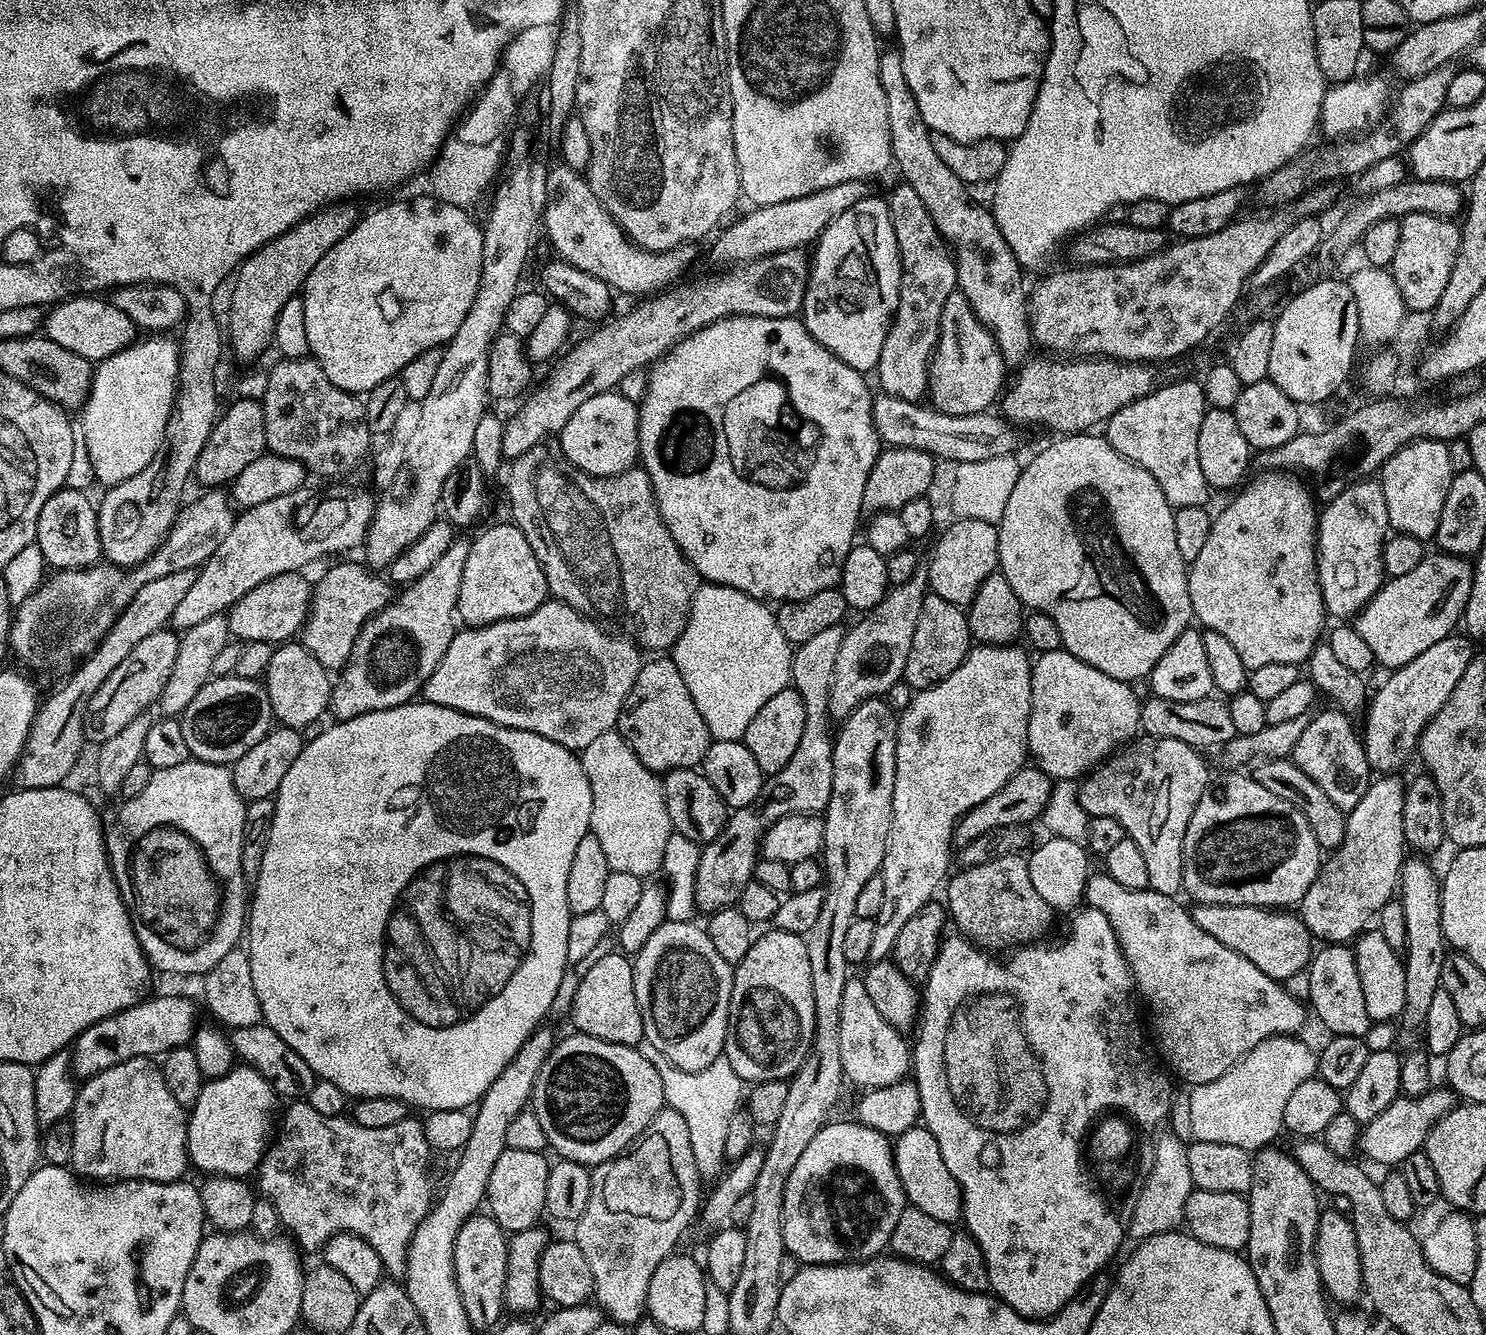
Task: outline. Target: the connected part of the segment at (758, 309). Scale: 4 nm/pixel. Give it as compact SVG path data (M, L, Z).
M791 248L749 260L747 264L721 271L724 273L713 280L700 280L685 288L675 287L641 299L633 312L618 317L613 324L604 322L593 327L596 329L585 340L578 341L576 345L573 343L559 357L555 365L557 368L549 374L548 381L511 419L507 419L502 438L503 455L508 458L521 456L526 454L526 450L545 443L549 439L547 436L555 437L566 422L570 422L570 414L574 414L586 398L613 391L626 374L647 369L667 356L679 340L685 340L715 320L725 320L728 316L796 316L804 307L808 285L810 260L803 254L799 248Z

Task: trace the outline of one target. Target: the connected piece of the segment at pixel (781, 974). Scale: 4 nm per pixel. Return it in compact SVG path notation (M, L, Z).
M775 930L764 932L761 936L759 933L753 939L750 950L746 950L746 958L742 958L739 964L735 965L732 974L732 993L730 994L730 1006L728 1007L728 1033L726 1034L723 1055L728 1057L730 1066L734 1066L734 1070L745 1082L751 1082L753 1085L757 1085L767 1080L788 1080L796 1075L797 1070L804 1065L804 1060L809 1052L812 1051L812 1036L815 1032L814 990L810 987L810 954L808 953L807 939L798 934L777 932Z

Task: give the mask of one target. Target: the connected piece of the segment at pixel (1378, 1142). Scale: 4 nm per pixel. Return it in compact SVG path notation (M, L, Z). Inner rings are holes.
M1433 1086L1415 1098L1403 1094L1397 1096L1394 1102L1390 1102L1390 1106L1386 1106L1386 1110L1382 1110L1382 1114L1378 1114L1378 1118L1363 1125L1358 1145L1359 1155L1364 1155L1376 1164L1400 1165L1403 1160L1410 1158L1410 1154L1423 1149L1430 1130L1457 1103L1457 1097L1448 1086Z

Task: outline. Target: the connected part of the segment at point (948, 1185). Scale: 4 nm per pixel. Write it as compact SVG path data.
M917 1126L895 1137L892 1157L902 1182L905 1201L911 1207L930 1214L930 1218L938 1218L938 1222L950 1225L955 1225L961 1219L960 1187L954 1174L950 1174L946 1162L942 1162L942 1150L938 1150L938 1142L934 1142L934 1134L930 1134L928 1128Z

